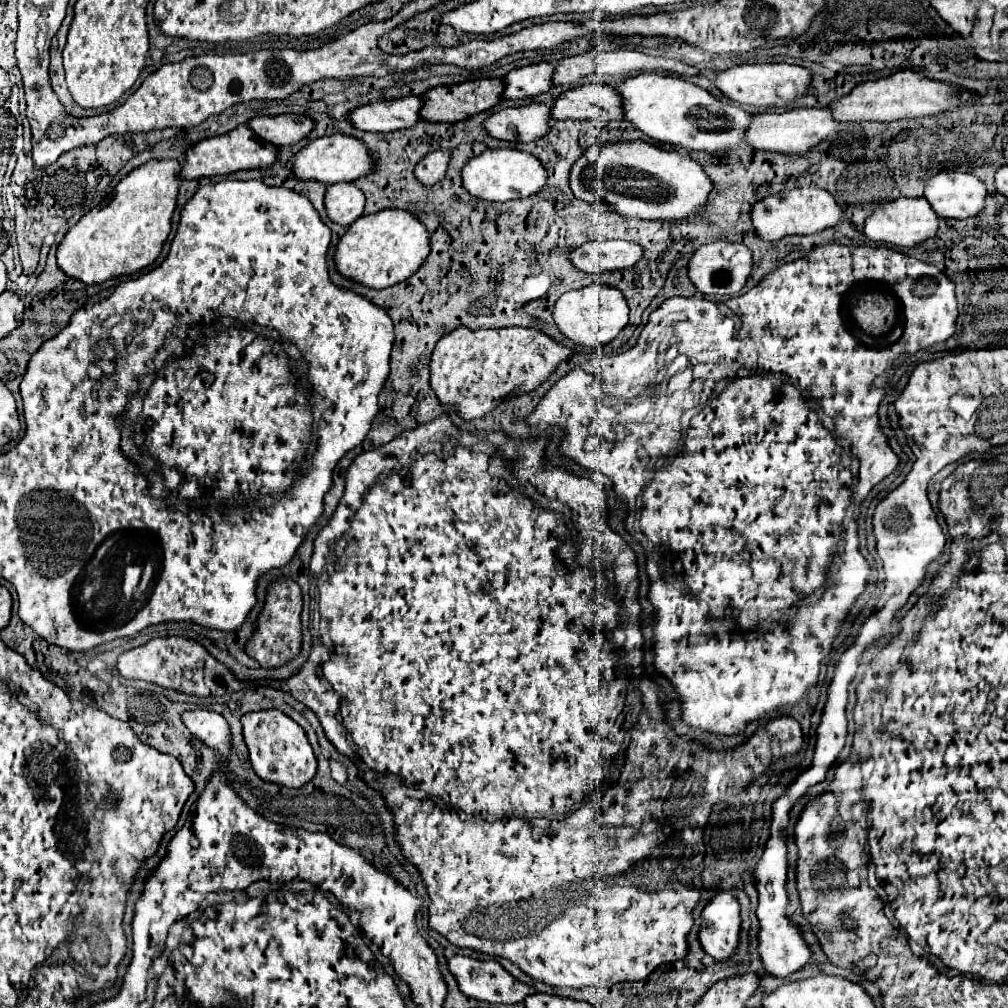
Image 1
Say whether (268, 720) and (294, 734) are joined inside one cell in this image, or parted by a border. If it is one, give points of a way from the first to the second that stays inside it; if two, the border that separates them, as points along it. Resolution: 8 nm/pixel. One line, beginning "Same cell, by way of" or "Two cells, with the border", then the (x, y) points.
Same cell, by way of (280, 718)

